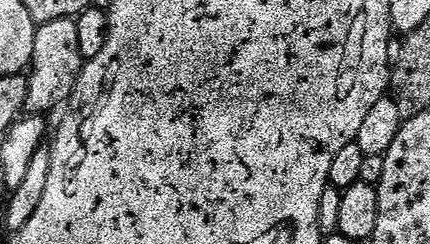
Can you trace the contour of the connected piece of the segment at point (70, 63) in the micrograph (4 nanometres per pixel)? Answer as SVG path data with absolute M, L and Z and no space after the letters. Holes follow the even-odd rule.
M61 18L41 23L34 31L34 47L32 60L28 67L28 94L25 109L31 115L42 116L58 101L69 99L74 91L74 81L82 71L84 59L80 52L80 40L76 40L76 21L74 18ZM30 109L30 110L29 110Z

